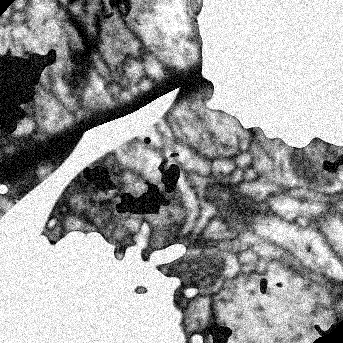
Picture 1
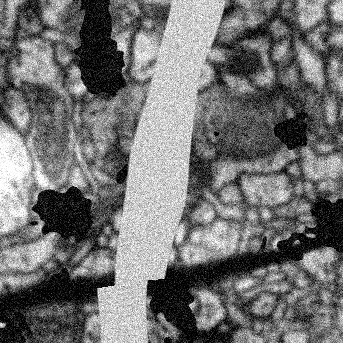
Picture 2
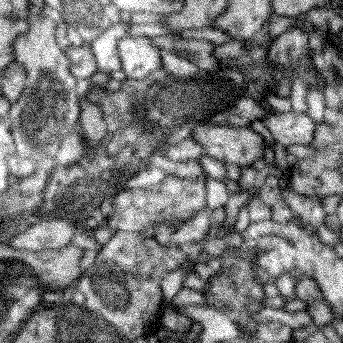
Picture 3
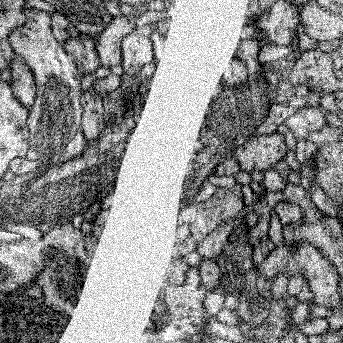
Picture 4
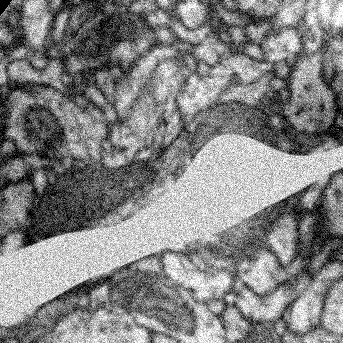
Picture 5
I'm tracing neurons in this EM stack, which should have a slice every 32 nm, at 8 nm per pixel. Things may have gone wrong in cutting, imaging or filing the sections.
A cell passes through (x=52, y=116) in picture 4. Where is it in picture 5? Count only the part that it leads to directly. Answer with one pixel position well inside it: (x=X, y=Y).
(x=161, y=304)

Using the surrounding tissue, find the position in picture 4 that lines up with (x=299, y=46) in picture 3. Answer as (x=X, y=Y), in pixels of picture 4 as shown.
(x=323, y=63)

